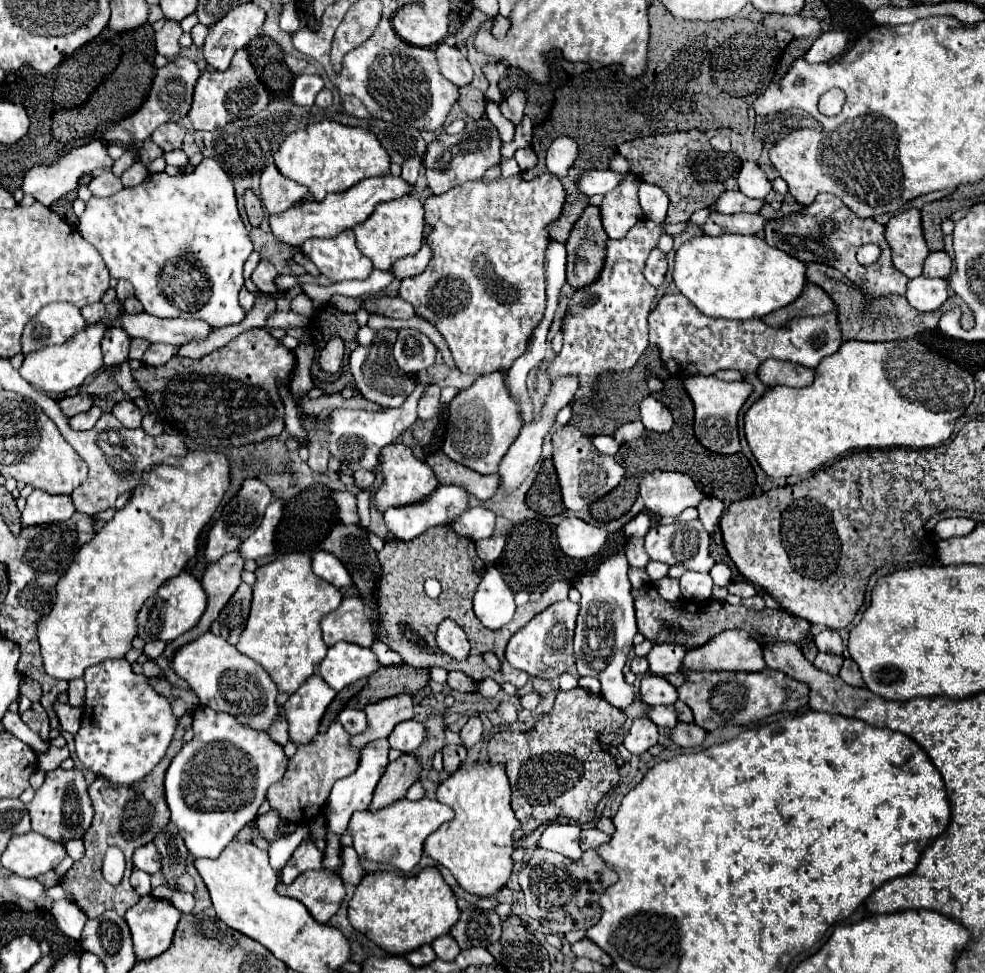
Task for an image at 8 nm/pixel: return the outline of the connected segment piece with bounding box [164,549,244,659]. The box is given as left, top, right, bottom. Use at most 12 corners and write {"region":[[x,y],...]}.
{"region":[[238,549],[208,565],[202,587],[208,607],[188,633],[168,643],[172,659],[178,647],[210,629],[222,607],[242,583],[244,559]]}

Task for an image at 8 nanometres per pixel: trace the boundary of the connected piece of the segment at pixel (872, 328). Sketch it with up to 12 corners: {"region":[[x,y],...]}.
{"region":[[838,269],[806,277],[838,307],[842,341],[892,341],[938,327],[954,295],[920,313],[904,295],[866,299]]}

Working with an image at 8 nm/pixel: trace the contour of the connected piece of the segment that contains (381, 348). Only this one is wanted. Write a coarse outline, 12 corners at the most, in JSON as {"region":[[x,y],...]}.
{"region":[[378,333],[350,355],[358,391],[382,407],[398,407],[414,391],[392,359],[392,339]]}

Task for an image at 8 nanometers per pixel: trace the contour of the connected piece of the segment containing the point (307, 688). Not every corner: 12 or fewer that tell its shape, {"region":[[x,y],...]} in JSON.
{"region":[[320,675],[284,703],[290,739],[312,741],[336,691]]}

